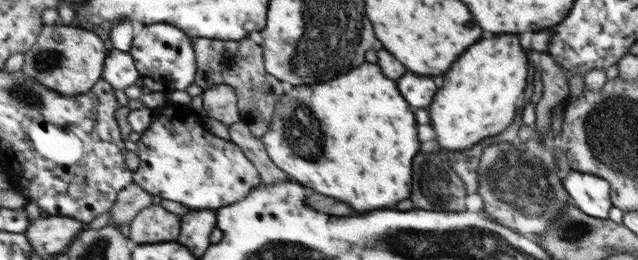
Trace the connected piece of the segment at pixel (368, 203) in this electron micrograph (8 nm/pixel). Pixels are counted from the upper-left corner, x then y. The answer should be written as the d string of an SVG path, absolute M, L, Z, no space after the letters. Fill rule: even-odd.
M359 64L349 74L337 76L331 82L311 86L290 86L283 102L274 106L275 118L270 118L271 130L261 137L271 163L287 176L322 196L331 196L349 204L353 210L389 208L411 192L411 160L417 154L415 118L407 102L397 92L393 80L385 78L375 64Z

